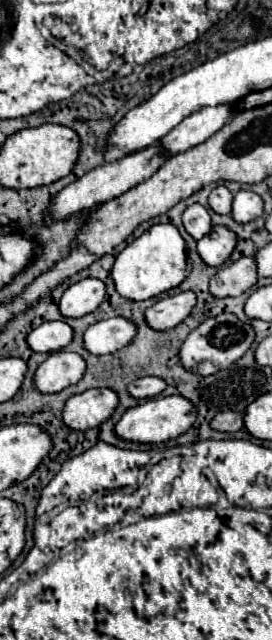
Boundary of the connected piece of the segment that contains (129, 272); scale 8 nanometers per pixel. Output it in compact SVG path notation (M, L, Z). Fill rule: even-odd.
M155 224L139 238L135 238L125 250L121 250L111 276L115 280L117 292L123 298L149 300L161 292L177 288L189 276L189 270L191 266L187 262L187 242L179 230L173 224Z

